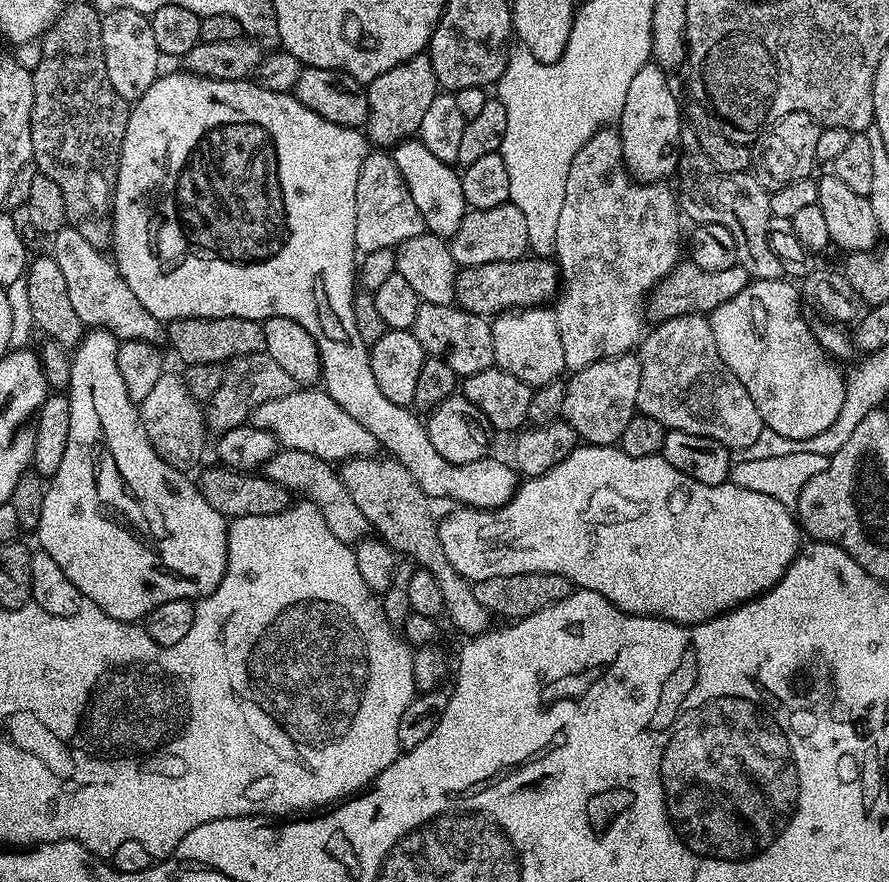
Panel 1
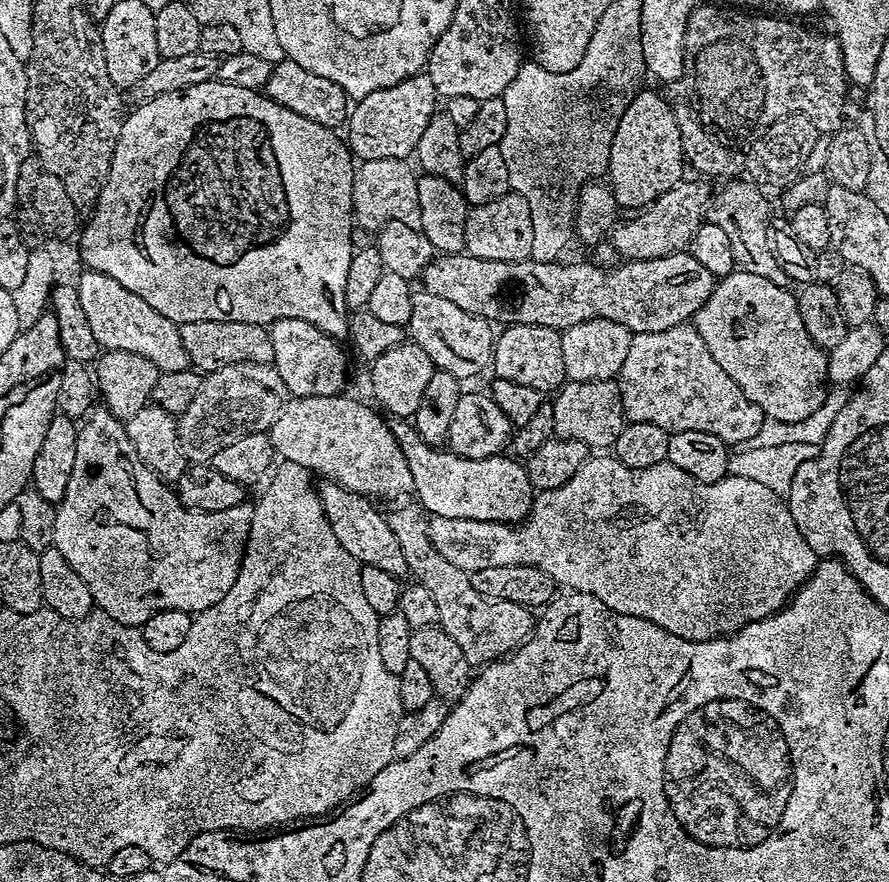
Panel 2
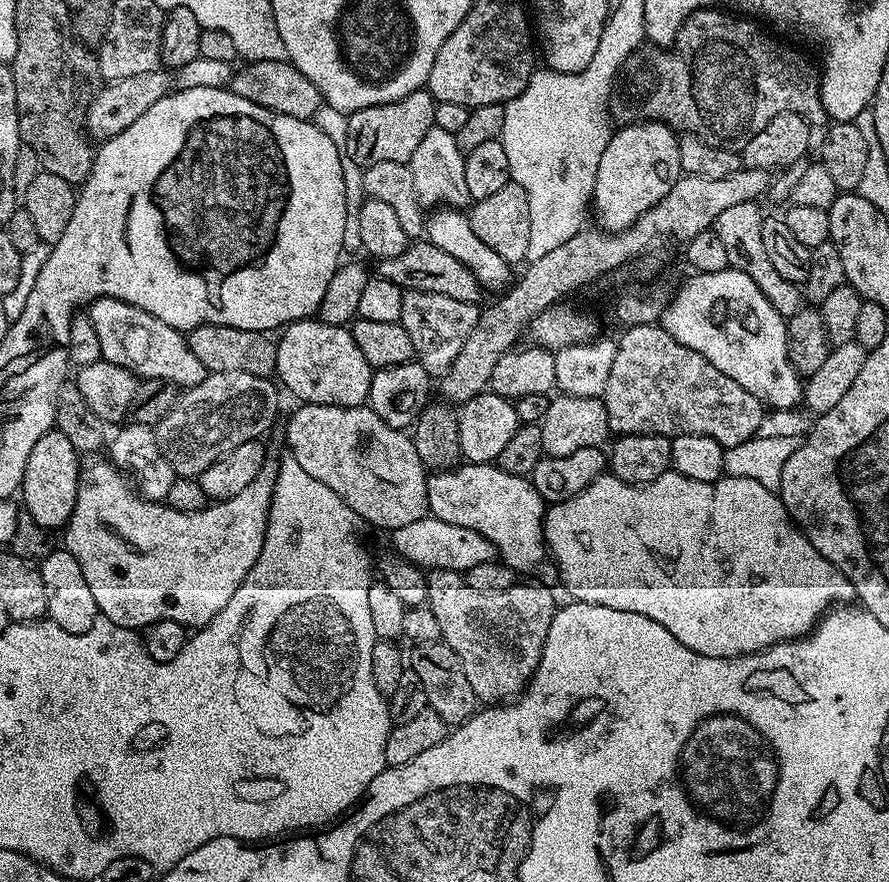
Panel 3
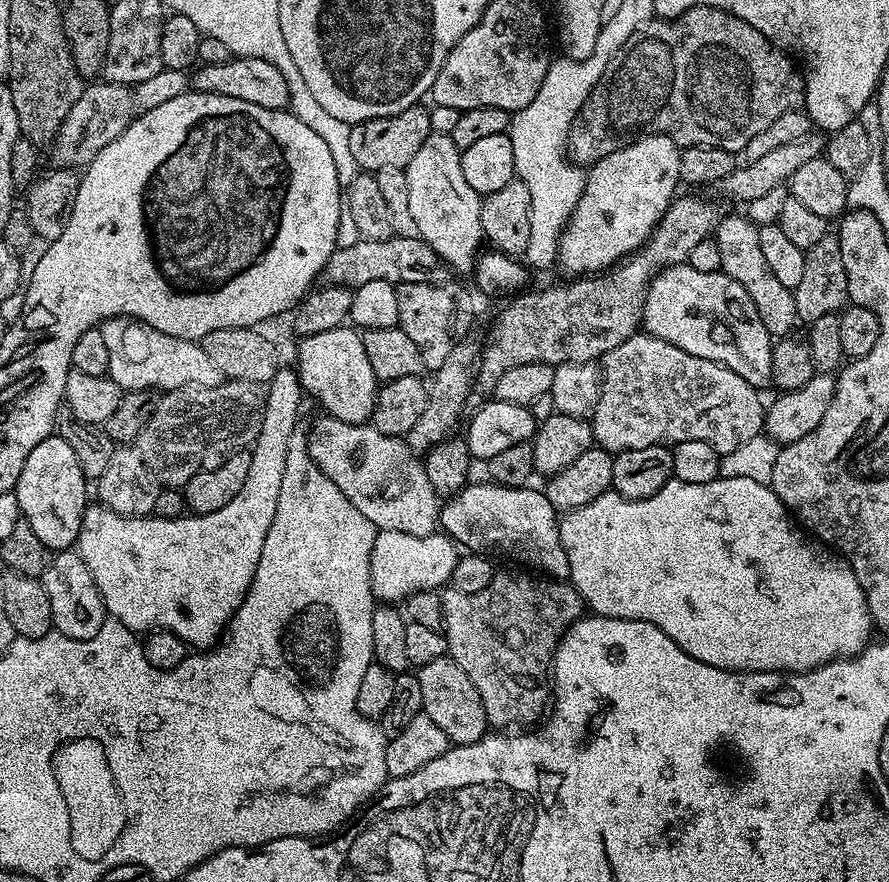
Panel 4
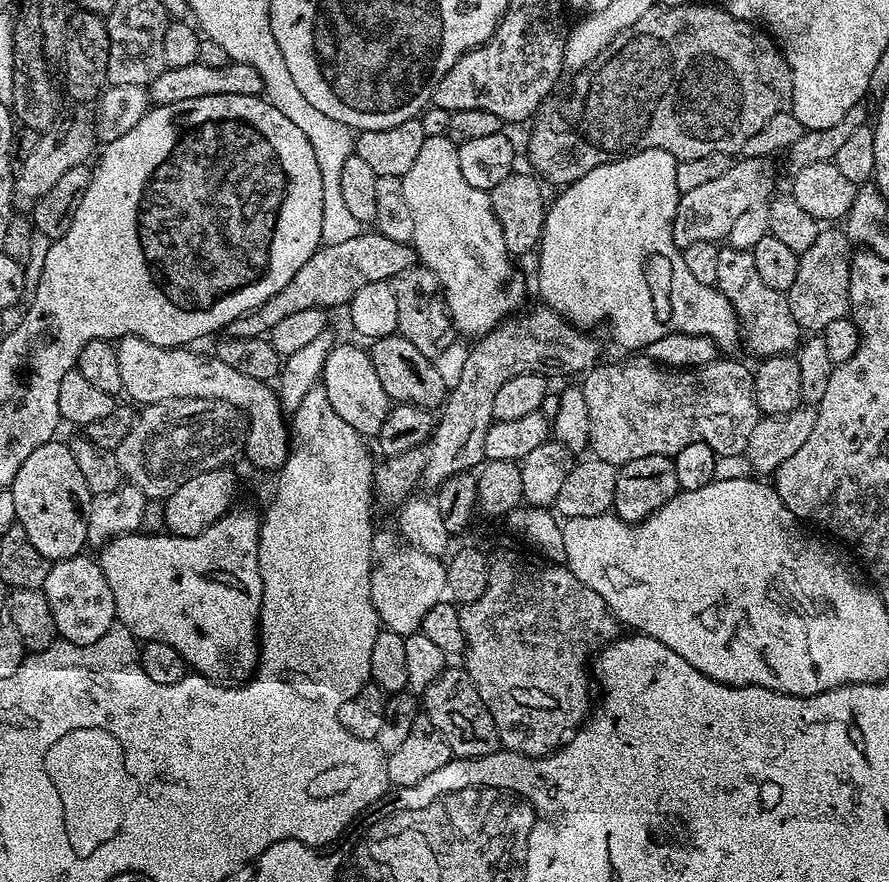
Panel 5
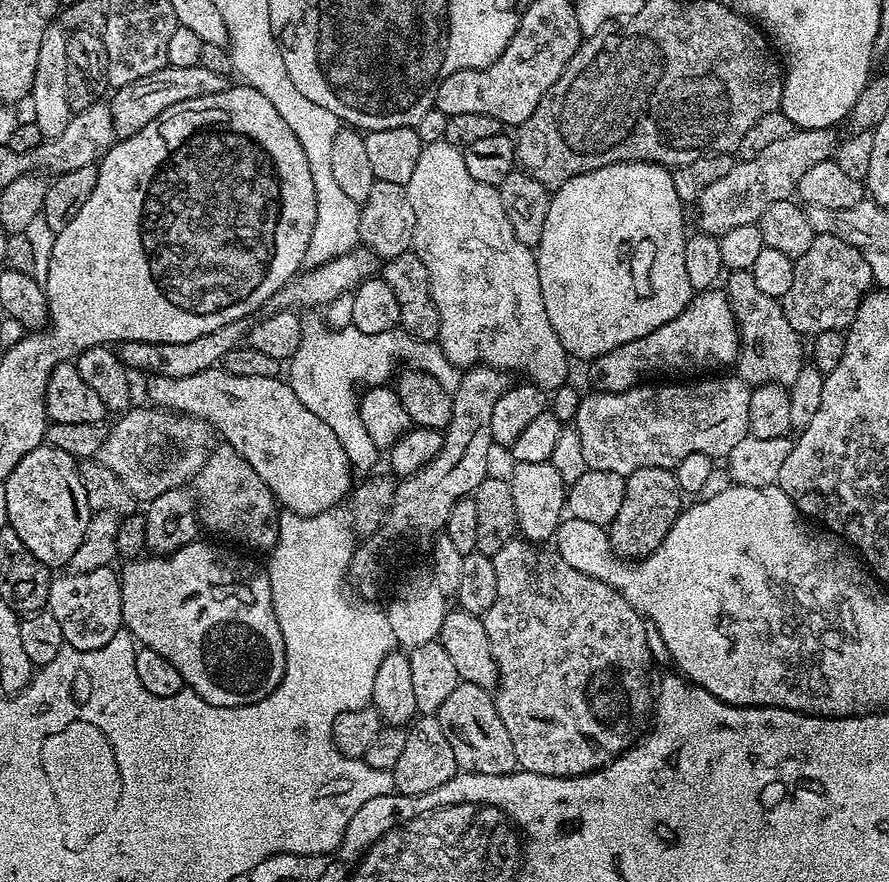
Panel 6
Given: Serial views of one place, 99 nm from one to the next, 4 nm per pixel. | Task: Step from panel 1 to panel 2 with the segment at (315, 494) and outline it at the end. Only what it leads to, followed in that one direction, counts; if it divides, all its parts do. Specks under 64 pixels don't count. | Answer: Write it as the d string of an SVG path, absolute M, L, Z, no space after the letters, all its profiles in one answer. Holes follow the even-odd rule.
M324 480L321 485L318 488L320 501L330 522L330 530L334 530L334 538L342 542L342 550L346 550L346 554L353 556L361 566L378 566L378 570L386 570L386 574L391 576L407 577L406 557L402 554L402 545L394 530L390 530L387 515L383 511L380 513L376 509L379 507L367 496L354 494L352 490L346 490L346 486L335 484L332 480Z

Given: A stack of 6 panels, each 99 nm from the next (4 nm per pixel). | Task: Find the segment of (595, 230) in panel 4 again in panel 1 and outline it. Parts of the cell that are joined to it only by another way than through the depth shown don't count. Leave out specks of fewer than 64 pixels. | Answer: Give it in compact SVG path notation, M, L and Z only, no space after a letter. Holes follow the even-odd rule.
M649 62L634 77L630 90L626 90L626 106L622 106L622 114L618 121L620 145L624 155L624 166L629 176L640 182L664 182L676 168L680 160L680 120L682 124L682 104L676 101L672 88L668 85L669 73L659 68L656 63Z

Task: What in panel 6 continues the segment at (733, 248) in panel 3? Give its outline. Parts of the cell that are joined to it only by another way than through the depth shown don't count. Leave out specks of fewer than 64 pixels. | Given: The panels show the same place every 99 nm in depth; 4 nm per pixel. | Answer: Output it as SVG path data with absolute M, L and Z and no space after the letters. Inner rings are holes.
M729 271L726 280L727 277L726 295L728 305L732 307L732 313L740 331L740 352L736 355L734 361L735 375L739 376L749 386L758 384L782 384L787 386L792 384L794 378L798 378L798 370L802 370L805 366L806 344L800 333L794 330L794 326L790 326L790 322L786 322L783 303L770 298L770 294L765 294L754 283L751 271Z

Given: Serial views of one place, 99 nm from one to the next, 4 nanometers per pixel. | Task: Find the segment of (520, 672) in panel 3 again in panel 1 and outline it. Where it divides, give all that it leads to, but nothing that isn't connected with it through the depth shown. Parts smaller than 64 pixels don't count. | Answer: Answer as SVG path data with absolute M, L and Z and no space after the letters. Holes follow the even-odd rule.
M370 455L357 456L343 461L339 473L346 490L350 490L350 498L354 498L358 510L362 510L362 514L366 514L374 532L376 528L375 535L379 539L383 540L393 552L411 561L417 569L429 572L434 578L434 582L438 582L438 590L442 590L442 602L444 603L443 615L452 619L452 624L458 631L465 632L465 637L468 638L489 631L490 614L485 608L478 606L472 584L465 580L462 574L458 574L458 570L454 570L454 566L450 566L450 558L446 558L446 554L442 550L442 542L438 538L438 520L437 517L432 517L432 508L428 505L431 504L430 497L420 489L418 482L414 482L414 478L410 478L410 470L406 470L406 466L402 466L399 460L395 458L376 459L375 455Z

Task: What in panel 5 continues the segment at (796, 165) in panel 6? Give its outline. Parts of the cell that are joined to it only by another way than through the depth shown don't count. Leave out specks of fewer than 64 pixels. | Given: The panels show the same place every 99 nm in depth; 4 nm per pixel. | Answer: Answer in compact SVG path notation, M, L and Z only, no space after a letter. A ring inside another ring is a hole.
M768 158L737 159L730 170L722 174L722 178L713 178L711 182L683 193L672 223L676 245L684 249L686 246L694 246L694 242L723 241L730 234L731 226L746 210L767 205L774 192L772 187L776 184L772 163Z

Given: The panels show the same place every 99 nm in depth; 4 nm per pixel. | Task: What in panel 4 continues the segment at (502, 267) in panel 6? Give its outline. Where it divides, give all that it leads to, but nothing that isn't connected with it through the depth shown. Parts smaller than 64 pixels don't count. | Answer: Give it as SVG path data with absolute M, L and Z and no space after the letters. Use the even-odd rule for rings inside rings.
M430 135L426 142L422 142L422 150L410 158L408 167L404 169L406 174L406 186L410 190L410 214L418 225L418 236L442 258L453 273L471 273L476 267L477 259L485 243L484 231L482 230L482 210L480 201L482 197L476 193L462 175L460 165L461 149L454 146L451 136Z

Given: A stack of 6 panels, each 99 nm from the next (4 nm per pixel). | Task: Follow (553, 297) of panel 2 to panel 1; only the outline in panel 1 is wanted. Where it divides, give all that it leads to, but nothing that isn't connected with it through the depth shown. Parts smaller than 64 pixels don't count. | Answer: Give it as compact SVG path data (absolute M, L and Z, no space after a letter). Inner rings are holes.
M548 258L528 259L486 262L482 266L460 268L456 273L455 303L465 308L470 314L485 318L495 318L502 312L511 312L521 308L547 305L548 299L552 295L553 297L557 295L562 284L557 265ZM691 262L677 263L676 267L660 279L660 283L646 297L646 316L652 319L653 325L662 324L679 316L693 314L711 314L722 302L730 302L734 294L738 294L750 283L745 268L734 267L730 270L702 270Z

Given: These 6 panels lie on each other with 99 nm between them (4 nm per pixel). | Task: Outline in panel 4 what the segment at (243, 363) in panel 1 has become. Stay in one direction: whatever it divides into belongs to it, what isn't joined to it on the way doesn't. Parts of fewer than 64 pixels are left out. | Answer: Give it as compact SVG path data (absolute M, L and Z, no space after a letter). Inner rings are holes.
M230 379L205 388L176 388L173 392L165 392L157 399L154 414L150 414L150 422L142 426L134 446L148 463L149 472L163 487L183 489L194 474L205 471L206 465L209 469L218 468L227 456L245 451L254 443L258 430L262 430L262 414L266 414L264 394L265 389L259 384Z

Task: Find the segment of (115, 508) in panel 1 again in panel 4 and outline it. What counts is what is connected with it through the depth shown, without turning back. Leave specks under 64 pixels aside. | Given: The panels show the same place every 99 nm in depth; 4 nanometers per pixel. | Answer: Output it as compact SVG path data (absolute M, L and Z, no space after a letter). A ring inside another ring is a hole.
M282 366L267 384L264 397L266 414L262 414L262 430L258 430L258 438L250 446L252 461L250 474L246 474L246 486L242 486L242 490L238 490L238 494L234 494L222 510L201 516L158 517L123 516L99 502L89 503L85 508L78 541L80 557L94 574L105 613L111 619L122 622L122 626L131 632L173 632L193 649L208 650L217 643L218 638L223 637L228 621L246 598L262 558L266 534L270 534L270 522L274 522L274 510L278 510L286 454L298 431L299 424L296 423L300 420L300 403L306 400L299 371L295 367Z

